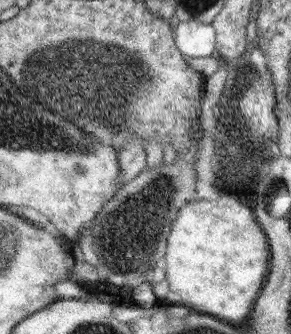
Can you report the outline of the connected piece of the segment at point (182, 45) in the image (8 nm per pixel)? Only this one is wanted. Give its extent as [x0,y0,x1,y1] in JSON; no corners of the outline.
[174,19,215,57]

